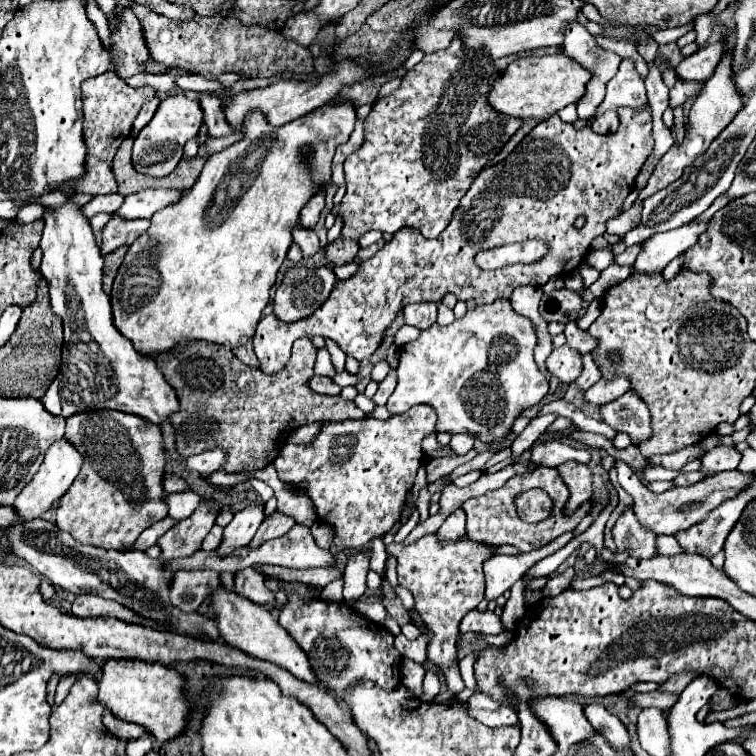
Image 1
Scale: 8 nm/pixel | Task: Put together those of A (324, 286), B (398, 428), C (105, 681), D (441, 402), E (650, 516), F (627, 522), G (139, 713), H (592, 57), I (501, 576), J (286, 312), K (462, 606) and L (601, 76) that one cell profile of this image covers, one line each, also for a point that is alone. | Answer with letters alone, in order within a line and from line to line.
A J
B
C G
D
E
F
H L
I
K

